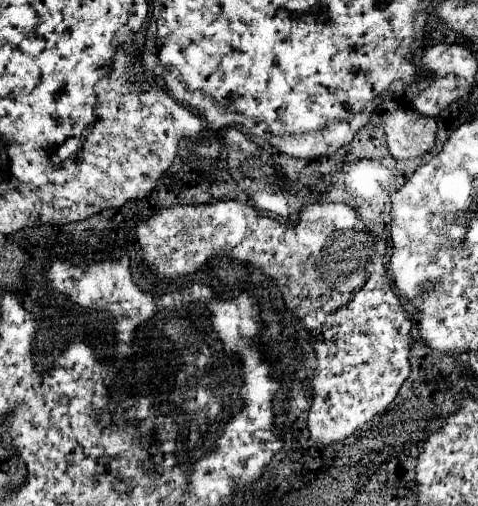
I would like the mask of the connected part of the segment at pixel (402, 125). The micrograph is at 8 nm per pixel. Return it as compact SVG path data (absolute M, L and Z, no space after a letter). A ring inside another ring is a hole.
M393 111L385 115L389 153L395 159L411 159L429 153L437 141L437 123L417 111Z

